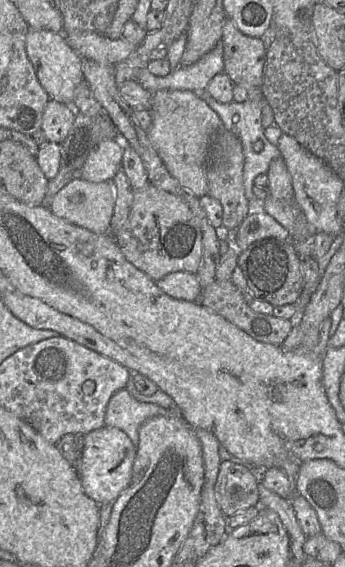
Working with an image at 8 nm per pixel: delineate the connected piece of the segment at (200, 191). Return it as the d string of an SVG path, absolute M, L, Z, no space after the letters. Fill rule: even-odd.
M158 90L152 94L152 125L147 130L149 140L170 175L178 183L200 198L208 193L206 177L210 149L216 134L223 123L215 111L199 96L190 90Z

